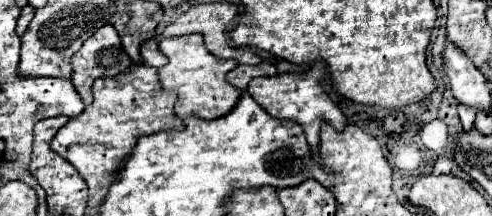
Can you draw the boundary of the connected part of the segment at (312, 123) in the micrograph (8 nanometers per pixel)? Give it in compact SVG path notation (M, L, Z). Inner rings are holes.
M317 62L309 68L307 74L277 74L277 76L267 76L267 78L255 78L247 86L247 92L269 114L273 114L279 120L299 122L303 126L303 132L305 132L307 142L309 142L311 152L313 152L313 158L319 164L321 164L321 160L319 160L319 130L321 130L321 124L329 122L335 130L343 130L343 126L347 126L347 120L345 120L343 112L331 102L331 98L323 92L323 88L319 84L319 78L323 74L325 74L325 66L323 66L323 62Z

